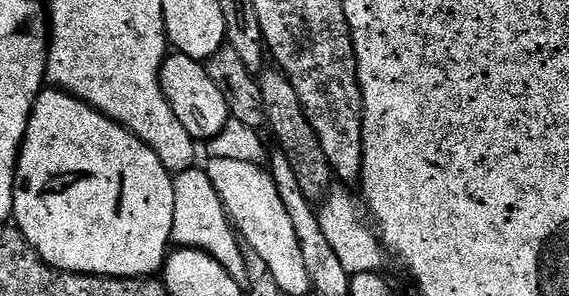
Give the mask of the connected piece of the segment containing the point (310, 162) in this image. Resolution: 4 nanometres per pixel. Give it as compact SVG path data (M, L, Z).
M277 67L267 68L258 77L258 86L260 87L262 102L266 108L268 129L274 132L274 137L278 140L277 148L288 159L288 163L292 163L292 171L296 171L296 180L300 182L300 191L304 191L304 195L312 203L325 201L327 193L331 192L332 189L330 181L335 180L335 175L330 170L328 155L324 155L324 147L320 147L320 139L316 139L316 131L312 131L312 123L308 123L308 119L304 115L304 107L300 103L300 95L296 95L296 87L292 87L292 83Z

